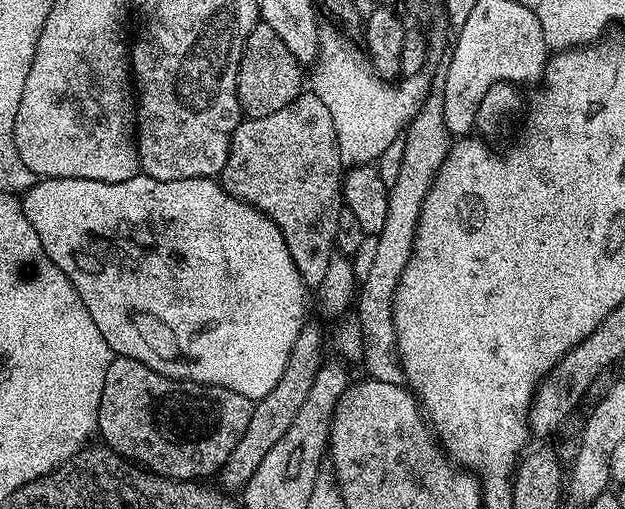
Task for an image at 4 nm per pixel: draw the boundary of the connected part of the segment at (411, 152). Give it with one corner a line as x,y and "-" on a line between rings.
431,93
422,101
422,107
414,114
405,134
407,144
404,146
400,173
397,174
396,183
389,187
388,221
384,221
384,229
377,236
376,259
369,270
368,279
360,283
360,290
356,295
356,318
362,327
363,335
360,361
362,365
366,365
365,374
376,381
388,381
397,387
406,383
406,374
402,371
396,354
398,342
394,328
394,294
414,252
416,225
420,221
424,197
452,146
451,133
445,127
444,101
441,94

